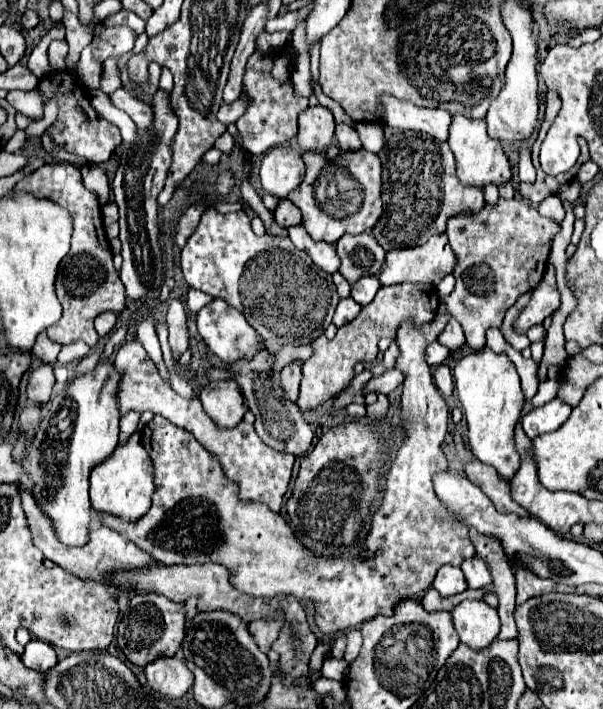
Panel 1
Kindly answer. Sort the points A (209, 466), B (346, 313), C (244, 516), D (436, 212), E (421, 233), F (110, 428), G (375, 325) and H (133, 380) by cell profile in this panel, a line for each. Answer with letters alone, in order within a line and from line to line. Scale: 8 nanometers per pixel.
A C
B
D E
F
G
H

